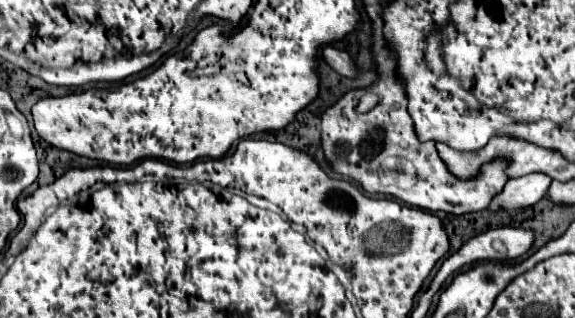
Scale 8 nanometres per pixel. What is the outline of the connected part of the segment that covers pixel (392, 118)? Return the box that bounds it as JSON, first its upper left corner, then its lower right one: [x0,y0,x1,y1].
[322,45,510,215]

